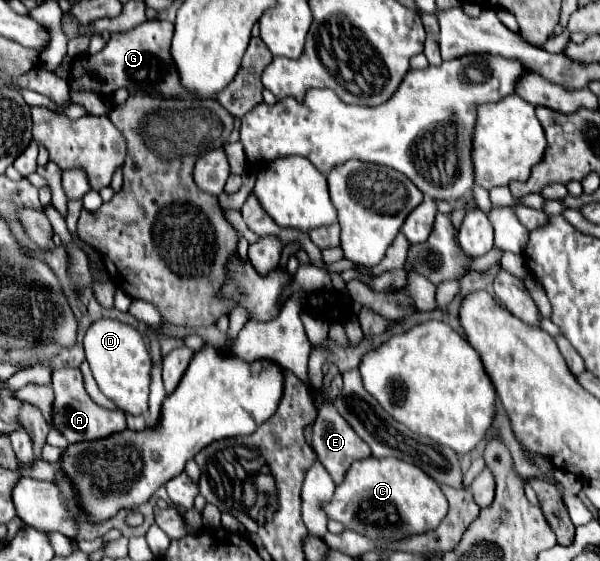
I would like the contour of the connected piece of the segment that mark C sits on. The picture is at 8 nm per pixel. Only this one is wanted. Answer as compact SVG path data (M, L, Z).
M368 457L368 459L354 461L350 465L344 481L336 487L334 499L326 505L326 513L328 513L328 519L340 521L344 529L356 531L374 543L392 545L392 543L400 543L402 539L408 539L410 535L422 535L438 527L438 523L448 513L448 501L440 485L434 479L430 479L430 475L426 475L422 469L412 467L410 463L394 459L394 457L382 457L382 459Z

